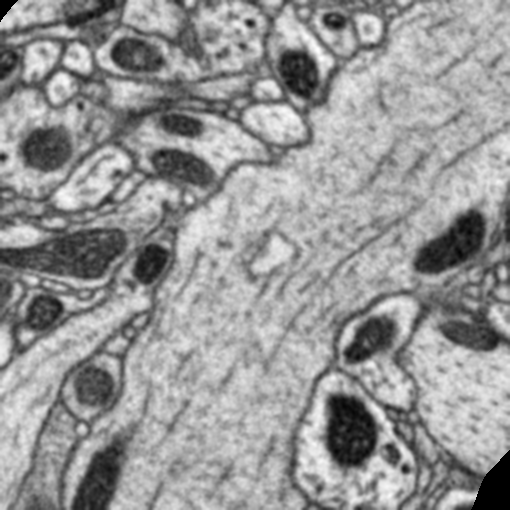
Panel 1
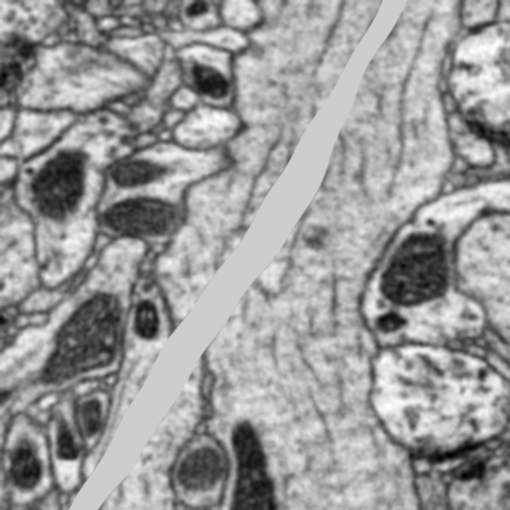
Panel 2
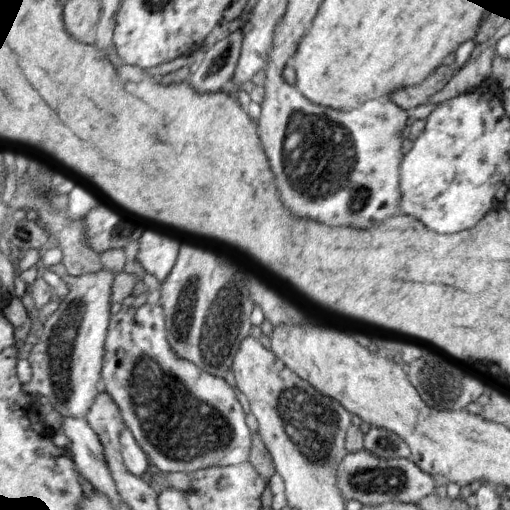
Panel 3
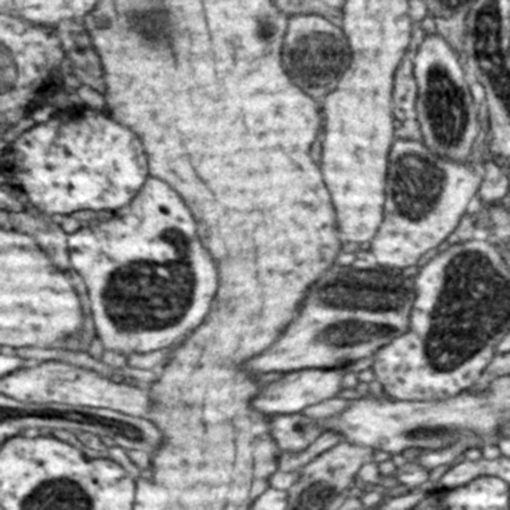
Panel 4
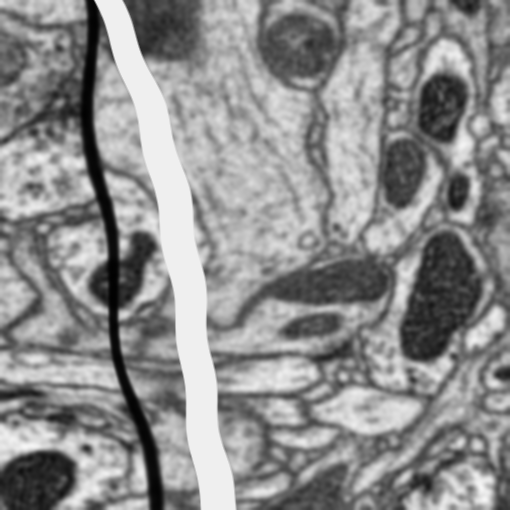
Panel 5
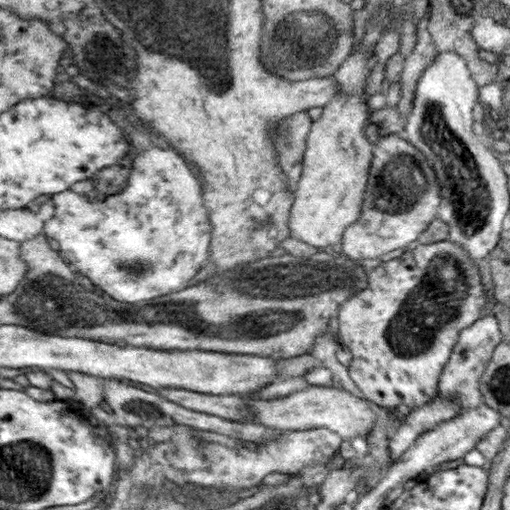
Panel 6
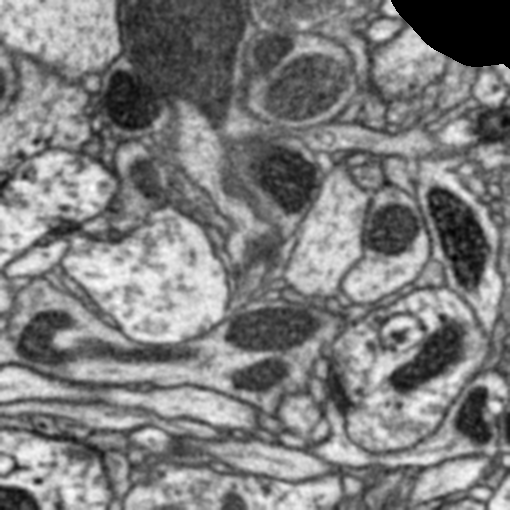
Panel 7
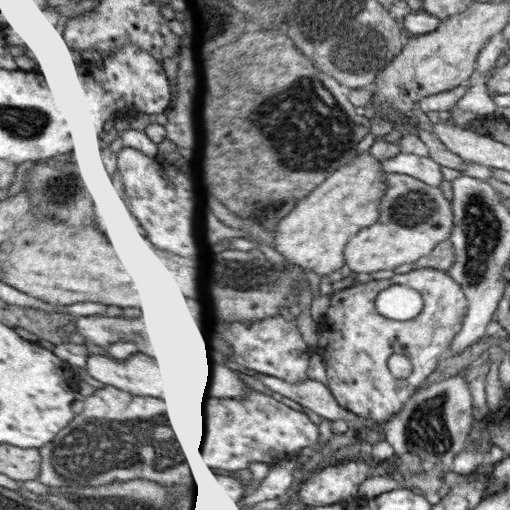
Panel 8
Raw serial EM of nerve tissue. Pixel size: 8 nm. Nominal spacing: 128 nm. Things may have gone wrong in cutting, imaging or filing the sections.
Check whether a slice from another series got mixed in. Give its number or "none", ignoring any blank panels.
none

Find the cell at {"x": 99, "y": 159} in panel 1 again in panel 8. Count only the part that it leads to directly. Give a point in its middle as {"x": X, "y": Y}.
{"x": 359, "y": 348}

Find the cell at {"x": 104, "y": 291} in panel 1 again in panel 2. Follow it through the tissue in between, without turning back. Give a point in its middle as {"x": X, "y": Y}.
{"x": 90, "y": 410}

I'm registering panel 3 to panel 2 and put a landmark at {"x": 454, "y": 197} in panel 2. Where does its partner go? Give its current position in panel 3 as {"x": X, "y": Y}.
{"x": 263, "y": 91}

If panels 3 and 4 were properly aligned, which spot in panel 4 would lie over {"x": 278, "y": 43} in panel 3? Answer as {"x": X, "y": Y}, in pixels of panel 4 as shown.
{"x": 50, "y": 371}

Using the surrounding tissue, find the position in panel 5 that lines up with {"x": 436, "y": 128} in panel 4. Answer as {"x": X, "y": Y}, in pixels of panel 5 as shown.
{"x": 431, "y": 105}

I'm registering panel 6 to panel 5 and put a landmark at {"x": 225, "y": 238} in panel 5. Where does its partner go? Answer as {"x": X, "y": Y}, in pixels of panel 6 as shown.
{"x": 215, "y": 224}

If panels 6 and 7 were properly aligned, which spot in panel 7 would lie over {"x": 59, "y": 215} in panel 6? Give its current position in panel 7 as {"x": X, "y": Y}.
{"x": 62, "y": 252}

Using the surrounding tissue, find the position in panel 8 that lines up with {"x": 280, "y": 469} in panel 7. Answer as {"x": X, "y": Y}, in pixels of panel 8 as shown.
{"x": 246, "y": 396}

